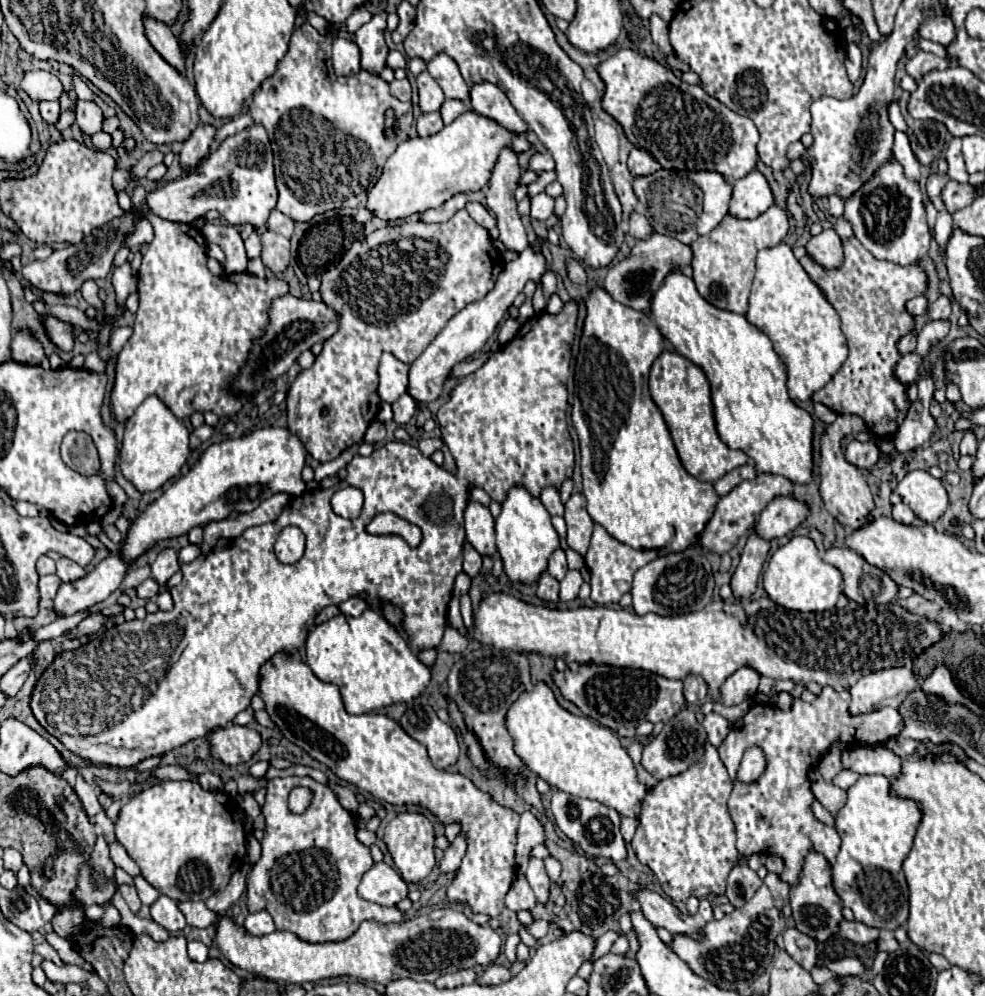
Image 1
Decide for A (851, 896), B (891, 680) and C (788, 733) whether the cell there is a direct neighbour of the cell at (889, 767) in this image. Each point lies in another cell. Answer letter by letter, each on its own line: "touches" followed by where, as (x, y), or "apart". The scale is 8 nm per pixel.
A: touches (876, 773)
B: apart
C: touches (862, 746)

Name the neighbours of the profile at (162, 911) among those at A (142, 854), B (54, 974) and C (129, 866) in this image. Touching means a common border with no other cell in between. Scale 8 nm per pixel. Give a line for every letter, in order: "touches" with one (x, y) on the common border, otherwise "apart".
A: touches (169, 897)
B: apart
C: apart

